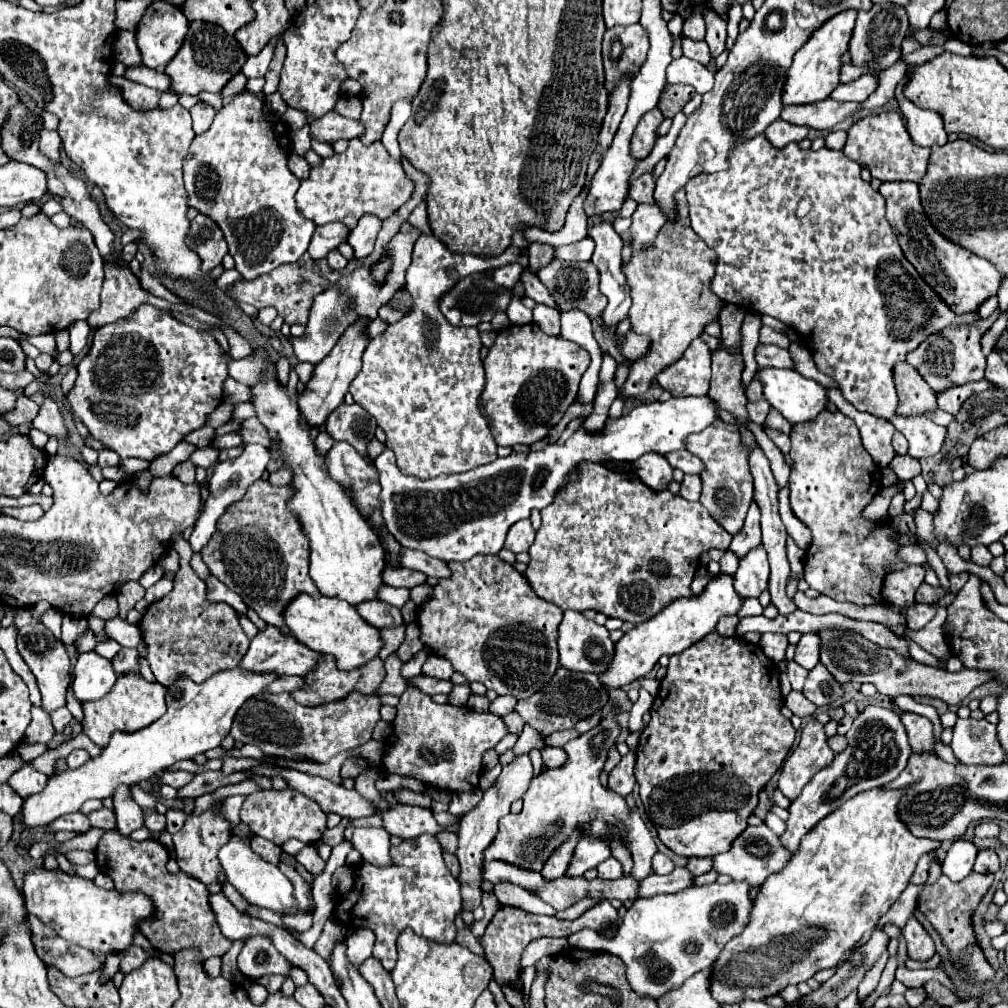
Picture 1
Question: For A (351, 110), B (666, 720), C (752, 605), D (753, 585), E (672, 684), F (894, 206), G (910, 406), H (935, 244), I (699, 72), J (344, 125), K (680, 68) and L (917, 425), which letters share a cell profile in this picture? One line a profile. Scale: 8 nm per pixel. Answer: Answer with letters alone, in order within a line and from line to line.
A
B E
C
D
F H
G
I K
J
L

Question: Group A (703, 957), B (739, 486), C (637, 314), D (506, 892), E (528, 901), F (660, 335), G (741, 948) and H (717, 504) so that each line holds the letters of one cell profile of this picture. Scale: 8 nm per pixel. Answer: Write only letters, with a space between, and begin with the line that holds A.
A
B H
C F
D E
G

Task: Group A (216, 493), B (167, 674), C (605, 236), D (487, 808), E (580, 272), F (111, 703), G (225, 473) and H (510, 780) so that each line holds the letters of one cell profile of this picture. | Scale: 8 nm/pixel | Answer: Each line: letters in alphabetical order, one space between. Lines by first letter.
A G
B
C
D H
E
F

